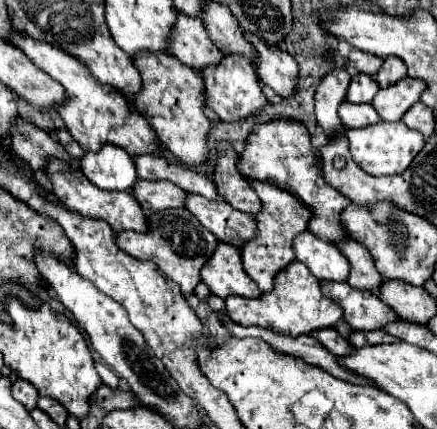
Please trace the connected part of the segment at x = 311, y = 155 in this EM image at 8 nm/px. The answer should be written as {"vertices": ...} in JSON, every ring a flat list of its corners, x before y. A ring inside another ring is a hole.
{"vertices":[[271,119,267,123,253,125,253,131,245,139,245,149,239,153,237,169,243,177,269,181,297,195,311,209,307,229,315,233,319,239,337,243,345,237,339,215,347,207,349,199,345,199,345,195,341,195,335,187,325,183,319,163,319,151,311,145,305,125,297,123,295,119]]}

